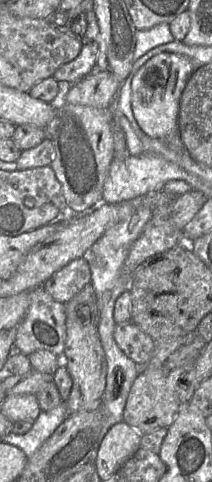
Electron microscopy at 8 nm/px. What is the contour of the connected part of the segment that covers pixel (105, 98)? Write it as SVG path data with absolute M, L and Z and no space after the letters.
M96 68L74 84L59 84L66 103L100 109L109 108L121 86L112 74Z

